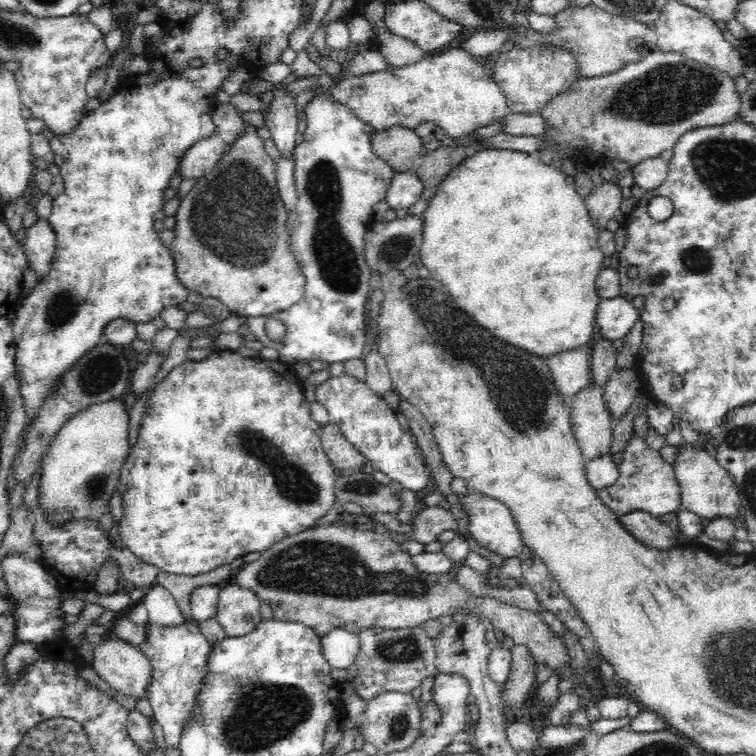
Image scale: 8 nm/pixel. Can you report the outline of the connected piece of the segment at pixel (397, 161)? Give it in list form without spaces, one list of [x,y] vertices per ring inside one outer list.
[[[406,125],[375,131],[372,141],[376,156],[383,158],[396,173],[413,170],[424,152],[421,138]]]

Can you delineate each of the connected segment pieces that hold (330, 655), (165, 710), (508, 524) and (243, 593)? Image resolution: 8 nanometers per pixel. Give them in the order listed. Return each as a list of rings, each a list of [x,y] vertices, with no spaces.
[[[334,628],[322,638],[322,652],[332,668],[348,668],[354,664],[360,650],[361,641],[356,634],[344,628]]]
[[[149,620],[143,625],[146,627],[146,640],[138,646],[146,653],[152,667],[147,699],[153,710],[153,717],[162,727],[165,745],[178,749],[186,724],[196,718],[196,710],[200,706],[198,696],[202,692],[206,676],[210,674],[208,658],[213,644],[201,634],[199,623],[192,620],[174,628],[165,628]]]
[[[470,491],[466,496],[458,494],[458,501],[462,503],[462,509],[468,515],[468,524],[465,529],[472,536],[472,539],[476,540],[482,548],[486,548],[486,550],[494,552],[504,559],[519,557],[522,548],[525,547],[525,542],[517,527],[516,520],[513,519],[512,511],[506,508],[504,504],[478,495],[473,491]]]
[[[228,584],[220,589],[216,620],[226,637],[240,637],[256,630],[260,617],[260,599],[254,589],[240,584]]]

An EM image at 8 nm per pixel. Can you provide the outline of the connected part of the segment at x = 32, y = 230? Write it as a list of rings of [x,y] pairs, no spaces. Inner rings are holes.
[[[38,219],[27,228],[24,249],[29,268],[44,277],[55,252],[56,235],[47,219]]]

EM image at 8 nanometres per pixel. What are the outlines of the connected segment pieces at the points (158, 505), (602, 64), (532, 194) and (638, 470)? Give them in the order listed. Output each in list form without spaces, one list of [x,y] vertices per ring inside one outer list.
[[[216,350],[210,353],[206,358],[200,361],[189,361],[185,360],[183,364],[174,367],[165,377],[161,380],[159,384],[155,384],[154,389],[151,391],[148,404],[146,406],[146,411],[141,419],[141,425],[139,429],[139,436],[137,438],[137,443],[129,450],[128,456],[125,458],[125,462],[120,470],[120,478],[118,482],[118,490],[122,493],[123,506],[124,506],[124,517],[121,519],[119,534],[123,544],[126,544],[128,550],[136,554],[136,557],[140,558],[142,561],[147,562],[147,564],[155,565],[162,572],[184,575],[184,576],[196,576],[210,572],[214,568],[219,568],[220,566],[230,563],[239,557],[244,557],[252,552],[262,553],[271,547],[272,544],[280,540],[286,539],[288,536],[295,536],[305,529],[311,528],[315,522],[323,518],[327,512],[332,509],[335,501],[338,500],[335,496],[335,480],[338,477],[333,464],[328,460],[326,453],[323,451],[321,443],[322,425],[314,421],[310,417],[310,407],[308,401],[304,397],[304,389],[301,385],[301,380],[295,372],[294,365],[290,368],[288,364],[280,362],[278,359],[275,360],[262,360],[258,357],[242,357],[236,351],[230,350]]]
[[[592,3],[582,7],[570,7],[555,14],[556,30],[550,34],[535,32],[531,27],[518,26],[518,33],[508,36],[514,48],[525,48],[549,42],[557,46],[567,46],[579,61],[579,69],[583,78],[599,78],[618,72],[619,68],[630,63],[635,63],[642,58],[641,43],[646,39],[648,30],[652,27],[646,23],[632,20],[631,17],[616,16],[615,13],[604,12]]]
[[[503,149],[481,150],[448,172],[423,213],[423,242],[419,254],[423,265],[428,268],[430,276],[434,280],[442,282],[448,288],[448,292],[452,294],[452,298],[458,302],[458,306],[468,316],[472,316],[478,324],[482,324],[486,330],[490,330],[498,338],[502,338],[524,351],[528,351],[529,354],[546,359],[578,347],[589,347],[590,338],[594,332],[596,311],[601,301],[596,291],[596,278],[603,269],[604,255],[598,247],[598,231],[591,221],[590,209],[587,208],[585,197],[576,192],[575,185],[568,184],[566,179],[567,175],[561,169],[542,163],[533,154]]]
[[[633,434],[628,440],[629,451],[624,452],[622,463],[619,464],[619,477],[611,485],[605,485],[598,491],[604,505],[620,515],[631,512],[650,512],[654,517],[661,517],[677,512],[681,506],[681,491],[672,463],[666,462],[660,450],[650,448],[646,439]]]

